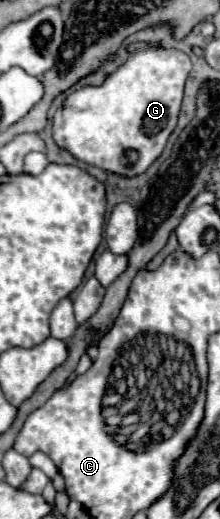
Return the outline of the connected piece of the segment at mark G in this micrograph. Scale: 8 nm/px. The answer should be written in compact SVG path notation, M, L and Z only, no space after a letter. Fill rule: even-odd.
M133 45L131 59L115 73L111 73L101 87L83 87L67 97L63 107L53 117L53 141L69 151L77 161L95 165L121 177L135 177L145 173L161 155L169 135L177 125L177 115L183 99L183 85L191 71L191 59L175 49L147 51L145 45Z

